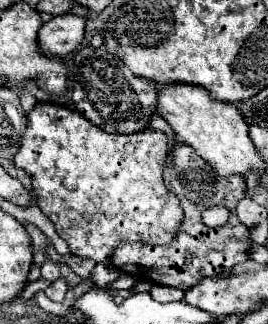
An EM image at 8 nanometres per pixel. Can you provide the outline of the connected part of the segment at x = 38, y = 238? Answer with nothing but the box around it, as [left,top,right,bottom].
[25,223,47,265]

